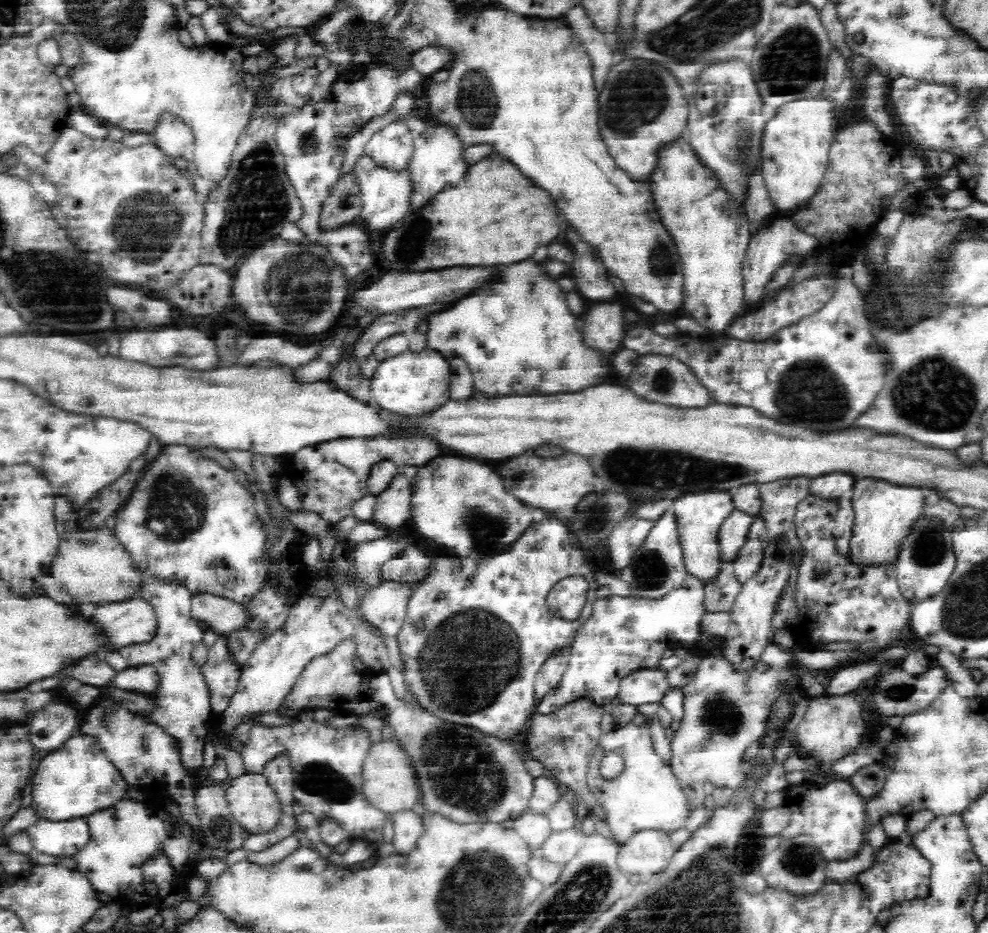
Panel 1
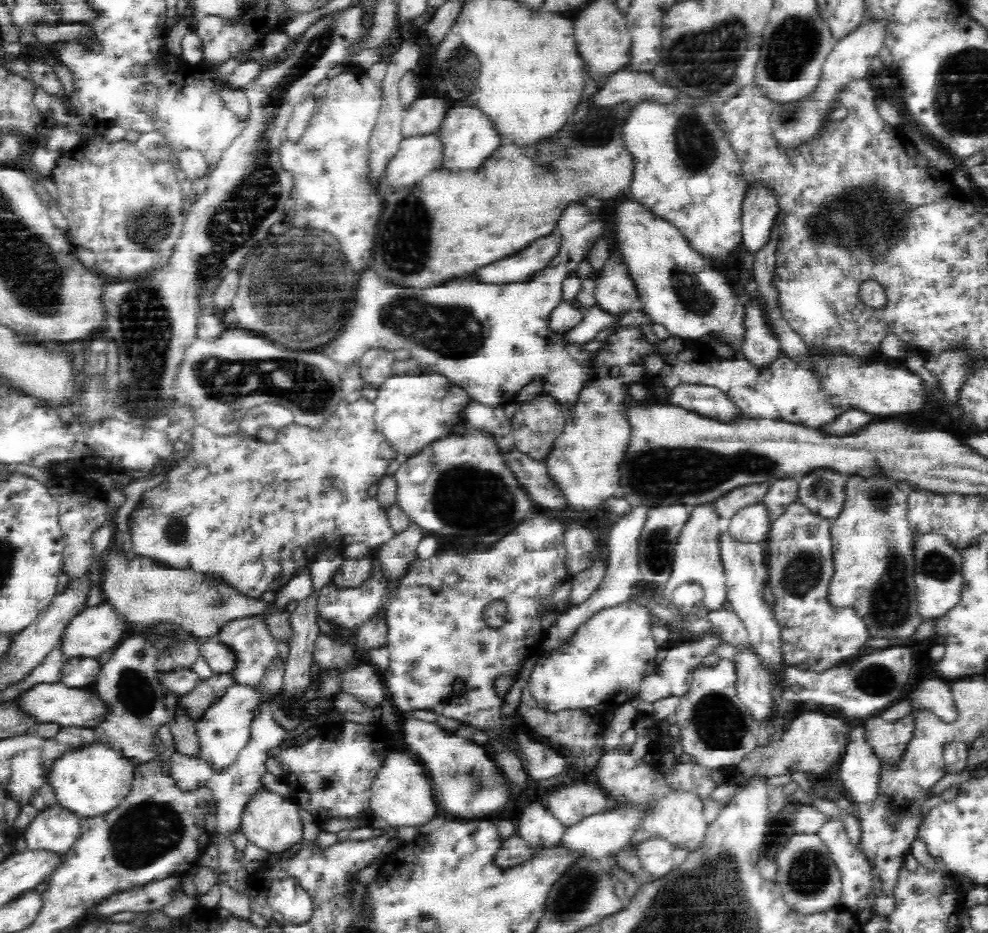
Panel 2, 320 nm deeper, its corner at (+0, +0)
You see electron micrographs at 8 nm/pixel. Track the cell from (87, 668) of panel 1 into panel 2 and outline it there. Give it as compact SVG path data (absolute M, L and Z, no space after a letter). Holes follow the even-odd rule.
M67 658L60 670L60 682L70 688L91 689L90 684L94 684L100 669L97 658Z

